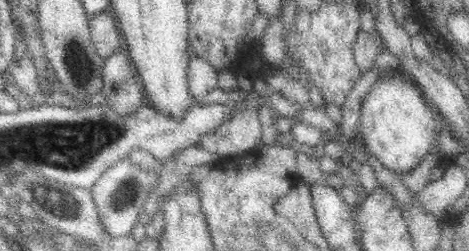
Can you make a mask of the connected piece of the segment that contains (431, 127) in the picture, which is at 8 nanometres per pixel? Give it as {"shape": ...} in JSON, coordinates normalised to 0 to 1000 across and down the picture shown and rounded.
{"shape":[[[853,283],[823,287],[804,315],[774,398],[761,550],[819,669],[857,697],[881,677],[925,598],[936,510],[928,442],[906,406],[876,307]]]}

